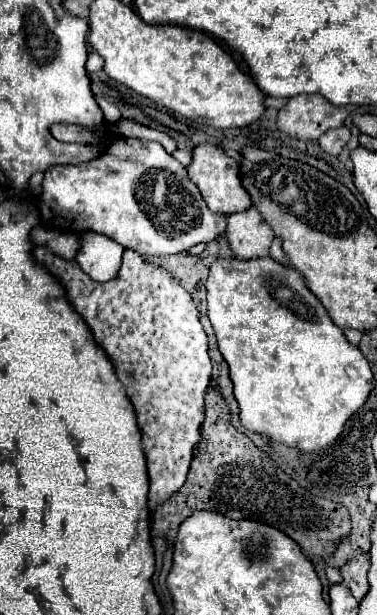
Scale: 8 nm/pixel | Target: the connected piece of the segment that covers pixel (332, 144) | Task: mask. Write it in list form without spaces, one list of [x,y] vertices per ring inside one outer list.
[[[341,126],[341,128],[329,130],[327,134],[323,134],[323,138],[319,138],[319,144],[321,144],[321,148],[323,148],[325,152],[337,156],[337,154],[343,150],[343,146],[347,144],[349,136],[351,136],[351,134],[349,134],[349,128]]]

